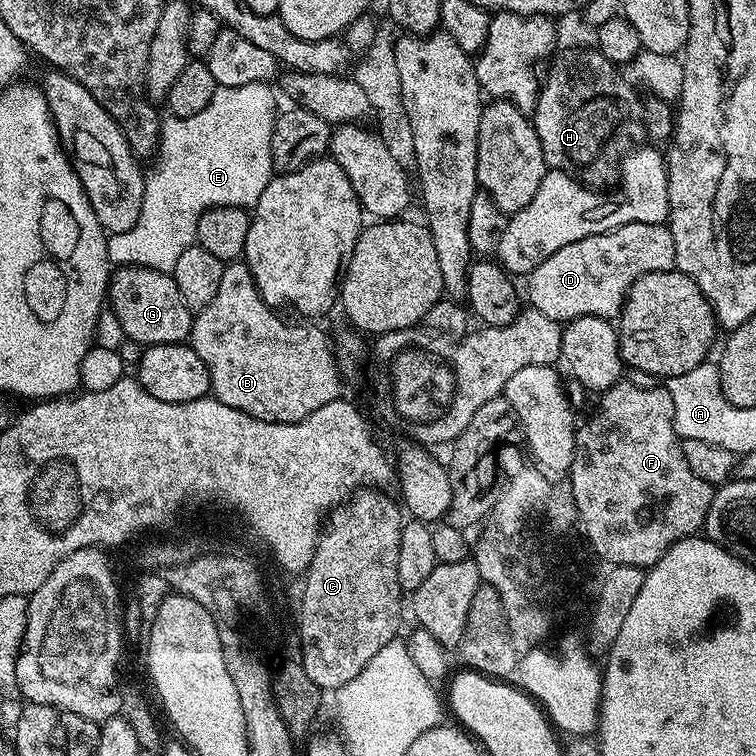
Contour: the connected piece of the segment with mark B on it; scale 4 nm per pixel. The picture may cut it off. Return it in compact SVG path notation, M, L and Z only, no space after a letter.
M243 262L225 263L222 270L222 282L218 282L218 294L214 294L214 298L206 307L199 309L195 313L192 321L192 334L190 343L192 349L198 354L198 358L202 358L202 362L206 362L206 370L210 374L210 382L212 383L211 395L215 399L220 400L226 406L234 406L234 410L242 410L246 414L250 414L259 420L266 422L274 422L275 424L293 424L299 420L305 420L310 414L314 414L314 410L322 410L322 406L326 406L330 402L341 399L340 380L342 373L337 367L337 359L334 351L333 341L328 340L328 336L320 328L315 328L312 322L296 322L300 324L287 324L284 320L279 320L277 313L264 301L262 294L258 294L258 286L254 282L254 278L250 274L247 264Z

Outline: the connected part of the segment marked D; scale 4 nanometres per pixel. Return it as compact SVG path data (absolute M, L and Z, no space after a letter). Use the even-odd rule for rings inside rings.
M634 222L597 236L582 238L578 242L570 242L570 246L562 246L562 250L550 254L546 262L539 264L533 272L527 273L526 300L531 307L537 308L551 320L567 322L583 316L616 318L620 315L620 308L624 305L630 286L638 277L647 272L671 272L675 267L674 238L667 226Z

